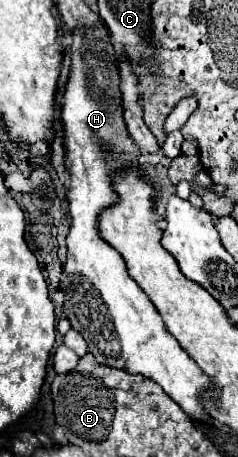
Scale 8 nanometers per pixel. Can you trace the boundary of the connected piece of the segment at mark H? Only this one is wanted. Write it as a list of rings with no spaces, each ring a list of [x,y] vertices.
[[[102,24],[98,30],[88,30],[86,34],[74,34],[70,48],[70,76],[66,82],[66,94],[62,104],[62,122],[64,122],[64,146],[68,158],[70,172],[70,216],[72,228],[68,234],[68,262],[64,264],[64,272],[60,278],[60,290],[64,294],[64,314],[70,320],[72,328],[82,334],[88,344],[88,352],[94,354],[96,362],[126,370],[130,374],[140,374],[158,386],[162,386],[164,394],[168,394],[194,422],[212,424],[212,416],[204,410],[202,396],[212,386],[210,378],[200,370],[200,366],[180,348],[176,338],[168,334],[158,310],[152,306],[150,298],[132,282],[126,272],[124,258],[106,242],[102,242],[96,224],[98,214],[116,202],[116,192],[112,190],[112,172],[120,168],[140,168],[140,150],[130,138],[124,118],[122,118],[122,102],[120,102],[120,76],[116,66],[116,50],[112,46],[108,28]]]

